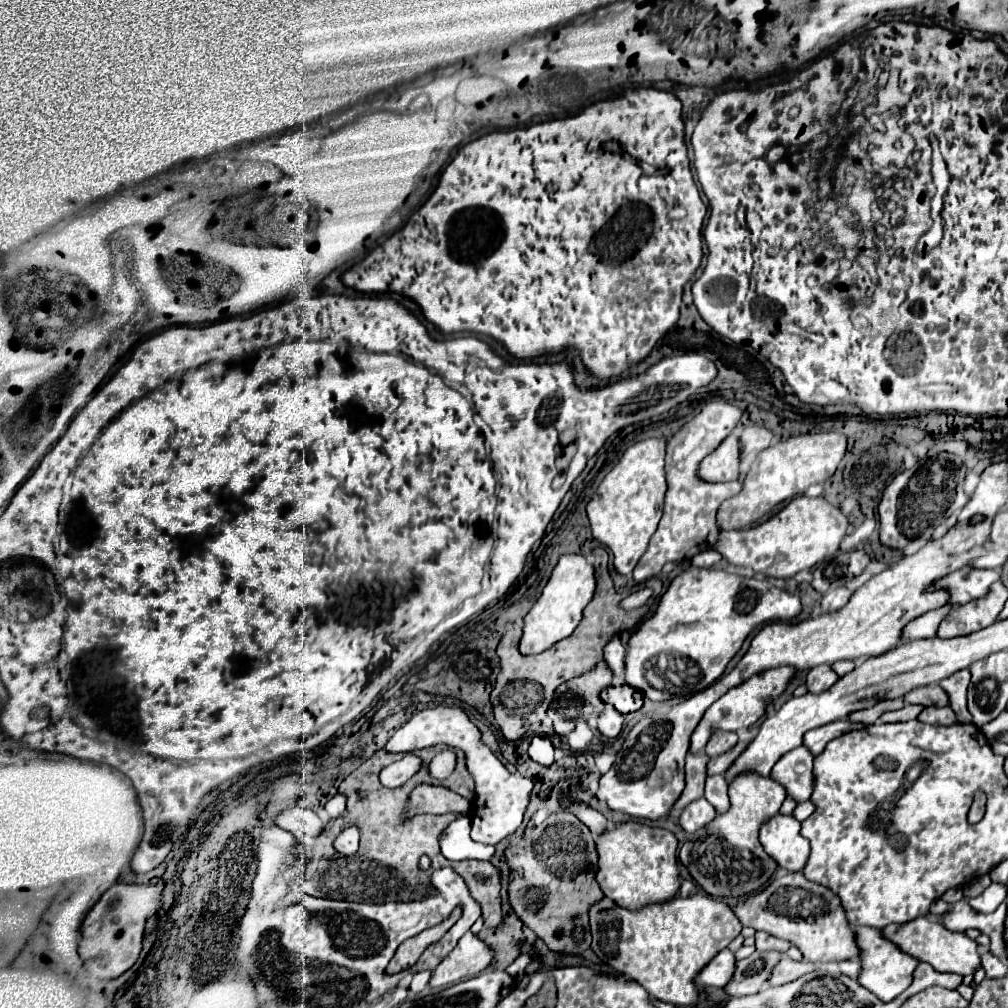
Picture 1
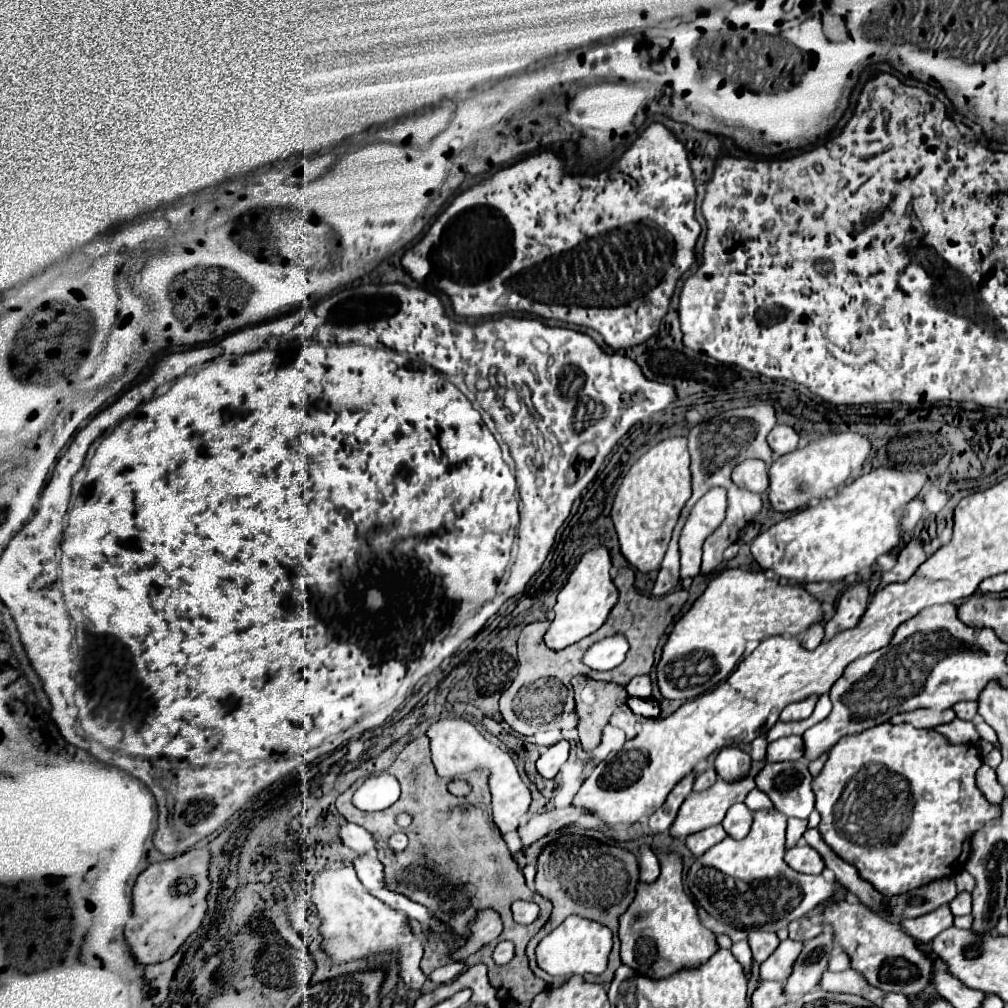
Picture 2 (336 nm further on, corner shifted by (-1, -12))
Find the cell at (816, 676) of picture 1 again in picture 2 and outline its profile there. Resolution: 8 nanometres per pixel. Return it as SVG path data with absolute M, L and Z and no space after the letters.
M810 696L810 700L800 700L798 704L788 704L782 714L780 720L788 722L788 720L804 720L814 712L814 706L818 702L818 696Z

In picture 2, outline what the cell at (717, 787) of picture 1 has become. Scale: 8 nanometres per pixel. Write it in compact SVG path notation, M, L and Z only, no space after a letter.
M734 804L728 812L726 818L722 820L724 830L728 832L728 836L732 836L734 840L742 840L752 824L752 810L746 804Z

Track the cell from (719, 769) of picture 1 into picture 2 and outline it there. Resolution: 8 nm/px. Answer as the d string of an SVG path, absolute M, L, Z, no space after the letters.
M710 768L710 770L706 770L706 772L702 772L698 778L696 778L696 782L694 782L694 790L706 790L706 788L710 788L712 784L716 782L716 772L714 772L714 768Z

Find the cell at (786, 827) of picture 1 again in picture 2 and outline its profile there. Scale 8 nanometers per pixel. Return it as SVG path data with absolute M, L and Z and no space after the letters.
M804 842L796 844L794 848L788 848L784 860L792 870L802 874L820 874L824 870L824 862L820 854Z

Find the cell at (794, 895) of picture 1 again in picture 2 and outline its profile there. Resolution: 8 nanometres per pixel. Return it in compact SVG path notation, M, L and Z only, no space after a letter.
M834 900L826 904L822 924L832 926L834 944L848 954L850 968L862 972L868 984L880 988L882 992L898 992L904 996L918 996L930 986L932 962L916 948L914 938L908 936L898 924L882 918L864 904Z

